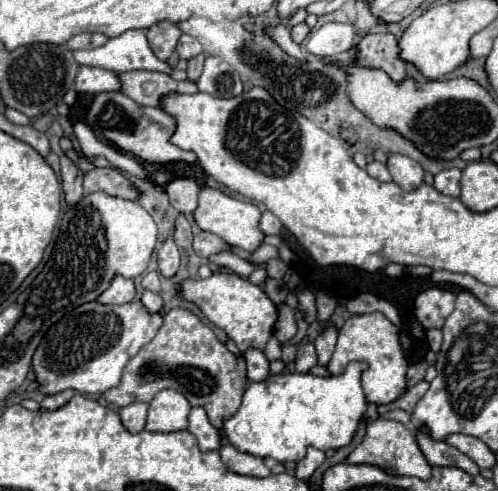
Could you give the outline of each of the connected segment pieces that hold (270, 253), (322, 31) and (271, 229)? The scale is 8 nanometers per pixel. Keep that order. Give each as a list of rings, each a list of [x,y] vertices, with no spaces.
[[[262,244],[249,258],[251,263],[264,263],[278,257],[277,248]]]
[[[326,23],[320,29],[312,31],[306,49],[314,57],[336,57],[338,53],[346,51],[354,43],[354,25],[352,23]]]
[[[264,211],[262,217],[260,217],[260,229],[262,229],[262,233],[266,233],[266,235],[276,235],[276,233],[280,233],[282,223],[278,221],[276,215],[272,215],[270,211]]]

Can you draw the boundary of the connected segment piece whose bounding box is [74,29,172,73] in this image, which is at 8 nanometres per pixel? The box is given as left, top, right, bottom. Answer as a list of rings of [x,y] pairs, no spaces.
[[[140,29],[126,31],[120,37],[108,39],[108,43],[102,47],[90,51],[74,51],[74,59],[80,65],[96,65],[116,73],[124,71],[172,73],[172,67],[152,53],[146,41],[146,33]]]

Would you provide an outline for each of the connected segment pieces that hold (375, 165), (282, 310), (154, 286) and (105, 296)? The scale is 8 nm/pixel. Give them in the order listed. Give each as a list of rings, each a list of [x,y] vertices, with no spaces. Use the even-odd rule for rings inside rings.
[[[372,161],[372,163],[368,163],[366,171],[368,171],[370,177],[374,177],[374,179],[378,179],[378,181],[392,181],[392,177],[390,177],[390,173],[388,173],[388,169],[386,169],[384,163]]]
[[[283,303],[278,307],[276,339],[280,339],[280,343],[286,343],[286,341],[290,341],[294,335],[296,335],[296,319],[294,319],[294,310]]]
[[[148,271],[142,279],[142,287],[150,289],[154,293],[160,293],[160,273],[158,271]]]
[[[114,277],[110,287],[98,297],[98,303],[114,303],[114,305],[124,305],[134,301],[134,281],[126,277]]]

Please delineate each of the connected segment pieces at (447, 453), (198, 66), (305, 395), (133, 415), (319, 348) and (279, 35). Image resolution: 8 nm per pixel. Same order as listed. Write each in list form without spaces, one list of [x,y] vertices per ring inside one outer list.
[[[426,425],[416,429],[416,441],[426,457],[426,461],[430,465],[440,465],[440,467],[458,467],[464,469],[470,475],[480,473],[480,469],[476,467],[476,463],[466,457],[464,453],[460,453],[458,449],[454,449],[452,445],[448,445],[446,441],[434,441],[426,429]]]
[[[200,53],[198,57],[194,57],[194,59],[190,59],[188,61],[188,69],[186,69],[186,73],[188,73],[188,79],[190,81],[196,81],[198,77],[200,77],[200,73],[202,73],[202,65],[204,65],[204,53]]]
[[[350,363],[344,373],[316,377],[310,373],[270,375],[264,383],[250,383],[238,413],[224,423],[228,441],[256,457],[272,457],[280,463],[300,461],[308,447],[320,451],[348,445],[366,413],[368,401],[360,385],[366,363]]]
[[[130,403],[130,405],[122,407],[122,409],[120,409],[122,425],[124,425],[130,433],[142,431],[144,425],[146,425],[146,411],[148,411],[148,405],[146,405],[146,403]]]
[[[328,323],[326,329],[320,333],[320,337],[316,337],[314,345],[316,345],[316,353],[318,353],[318,363],[320,365],[326,365],[330,361],[334,345],[336,345],[336,335],[338,335],[338,329],[332,323]]]
[[[280,25],[280,27],[274,27],[274,29],[268,29],[266,31],[268,35],[272,35],[272,39],[288,53],[288,55],[292,55],[292,57],[296,57],[298,61],[302,61],[302,63],[306,63],[308,61],[308,53],[304,53],[294,41],[292,41],[292,37],[290,37],[290,31],[284,27],[284,25]]]

